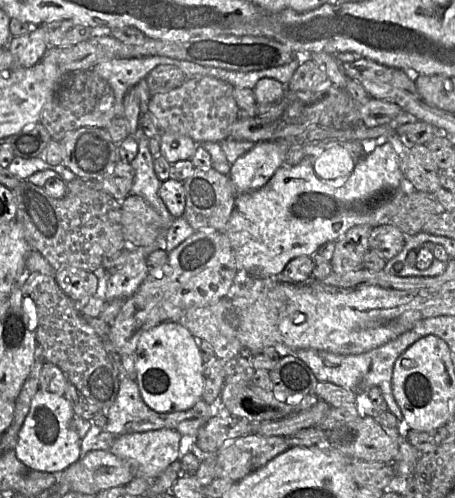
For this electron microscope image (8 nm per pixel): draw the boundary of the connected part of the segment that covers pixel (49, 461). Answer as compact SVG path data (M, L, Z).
M39 389L18 433L15 454L31 470L62 472L80 459L81 438L73 426L74 411L64 395Z

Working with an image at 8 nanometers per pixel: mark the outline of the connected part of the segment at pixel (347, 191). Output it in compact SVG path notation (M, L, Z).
M387 141L357 160L353 171L346 176L322 180L314 171L312 159L304 158L297 165L280 167L264 187L238 194L224 232L230 241L239 272L277 278L292 259L312 256L324 243L336 242L354 226L368 225L374 228L389 224L405 196L415 190L407 183L400 168L400 161L401 157Z

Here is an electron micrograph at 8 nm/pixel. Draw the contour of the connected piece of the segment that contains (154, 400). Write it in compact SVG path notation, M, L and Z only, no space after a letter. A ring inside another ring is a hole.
M165 321L145 331L135 350L135 382L144 403L153 411L186 411L201 400L203 362L194 336L178 322Z

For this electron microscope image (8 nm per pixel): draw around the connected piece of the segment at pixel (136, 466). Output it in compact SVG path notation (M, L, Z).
M159 429L147 432L129 433L118 438L110 452L125 460L133 469L135 477L148 480L158 478L174 461L179 460L181 434L174 429Z

